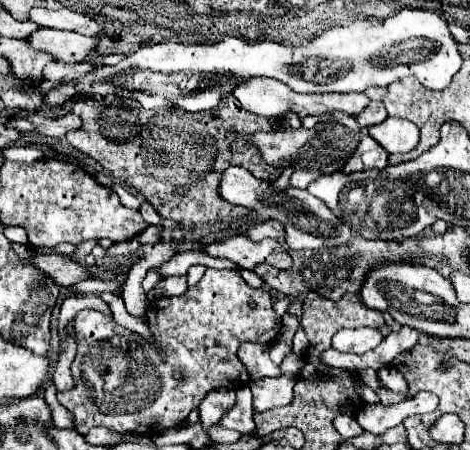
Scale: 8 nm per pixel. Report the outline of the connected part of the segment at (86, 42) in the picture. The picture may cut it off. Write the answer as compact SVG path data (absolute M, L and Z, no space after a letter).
M42 28L42 30L34 32L28 38L28 42L34 48L54 54L58 62L66 62L66 64L76 64L76 62L86 60L86 56L98 46L96 38L82 36L76 32L50 30L50 28Z

